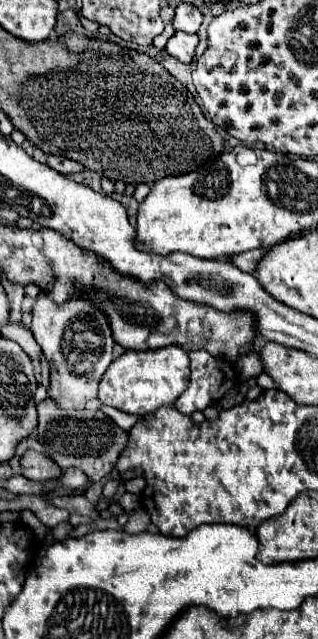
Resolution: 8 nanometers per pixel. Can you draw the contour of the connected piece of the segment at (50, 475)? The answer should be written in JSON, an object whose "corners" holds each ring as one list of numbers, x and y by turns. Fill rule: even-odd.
{"corners":[[27,451,21,457,21,471,27,479,37,481,37,483,47,483,47,481,57,481,61,477,59,465,51,461,49,457,37,453,37,451]]}

